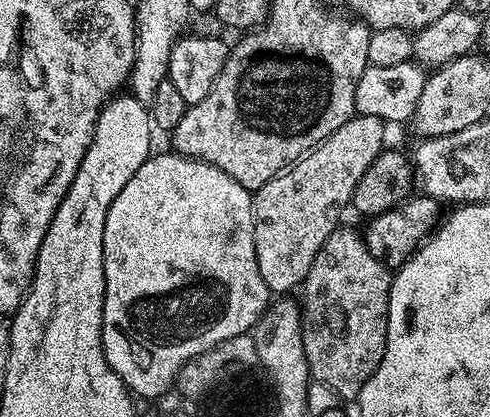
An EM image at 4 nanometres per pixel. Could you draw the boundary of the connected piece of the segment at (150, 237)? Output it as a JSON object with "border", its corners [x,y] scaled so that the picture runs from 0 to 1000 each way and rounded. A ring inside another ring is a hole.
{"border":[[[308,369],[304,381],[278,405],[278,424],[245,453],[241,470],[216,513],[212,530],[212,588],[204,609],[212,616],[212,741],[208,743],[208,825],[220,875],[276,950],[292,947],[298,957],[314,957],[339,935],[357,926],[357,909],[373,878],[390,859],[422,842],[427,832],[449,827],[449,818],[465,818],[465,808],[500,803],[527,772],[547,734],[547,700],[539,683],[539,664],[531,664],[531,645],[522,635],[522,597],[518,595],[518,489],[512,460],[502,458],[480,429],[465,424],[449,405],[429,391],[410,391],[406,381],[382,381],[378,372]]]}

